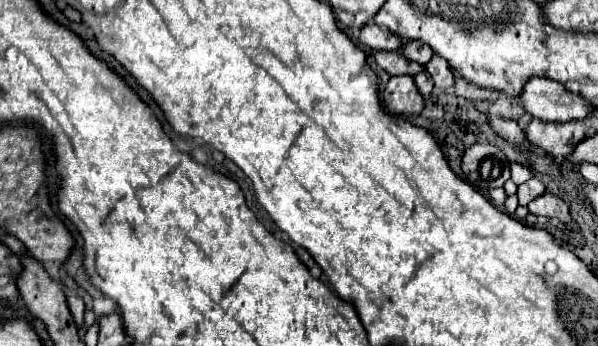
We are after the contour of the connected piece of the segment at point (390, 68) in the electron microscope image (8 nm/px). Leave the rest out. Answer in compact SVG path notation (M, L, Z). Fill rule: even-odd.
M378 51L374 57L376 57L376 63L390 75L410 75L410 77L414 77L414 75L418 75L418 71L424 71L424 67L420 63L414 63L406 57L402 57L398 51L392 51L392 53Z

